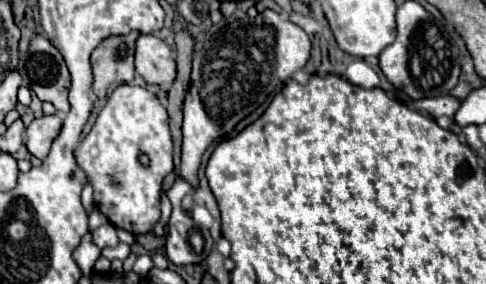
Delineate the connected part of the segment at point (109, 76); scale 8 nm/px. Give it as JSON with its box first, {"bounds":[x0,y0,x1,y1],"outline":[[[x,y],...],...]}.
{"bounds":[92,32,138,98],"outline":[[[138,32],[126,36],[110,36],[92,52],[94,94],[104,98],[110,84],[132,82],[134,78],[134,42]]]}

